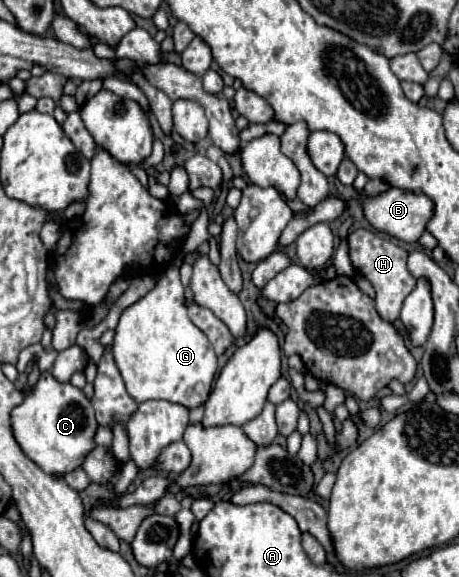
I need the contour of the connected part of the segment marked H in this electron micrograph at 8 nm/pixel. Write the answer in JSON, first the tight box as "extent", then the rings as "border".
{"extent":[347,228,415,322],"border":[[[365,228],[353,230],[347,236],[347,242],[349,242],[349,256],[351,256],[351,262],[353,262],[353,268],[357,272],[361,272],[375,288],[375,308],[377,308],[379,316],[383,320],[389,320],[389,322],[397,320],[405,296],[415,286],[415,278],[407,270],[407,262],[405,262],[407,260],[407,250],[399,248],[391,240],[385,240],[385,238],[377,236],[371,230],[365,230]]]}

